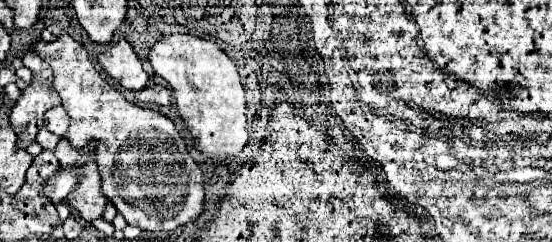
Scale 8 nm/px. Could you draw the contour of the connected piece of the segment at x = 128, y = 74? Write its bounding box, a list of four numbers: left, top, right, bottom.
[99,40,149,90]

